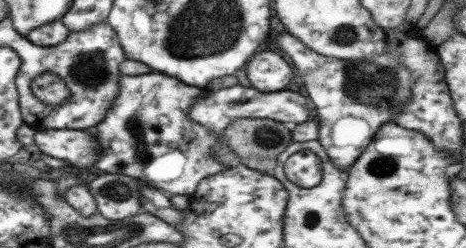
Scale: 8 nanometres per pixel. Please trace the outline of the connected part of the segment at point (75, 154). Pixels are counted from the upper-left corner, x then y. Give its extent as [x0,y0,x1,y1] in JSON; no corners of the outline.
[33,128,99,173]

